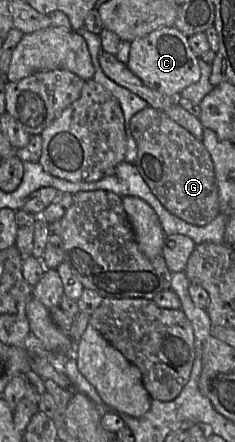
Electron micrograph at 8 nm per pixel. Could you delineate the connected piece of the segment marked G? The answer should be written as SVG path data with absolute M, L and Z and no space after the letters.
M147 107L130 122L137 145L135 166L153 195L173 215L196 226L205 226L219 214L218 185L211 156L202 141L169 118L164 111Z

